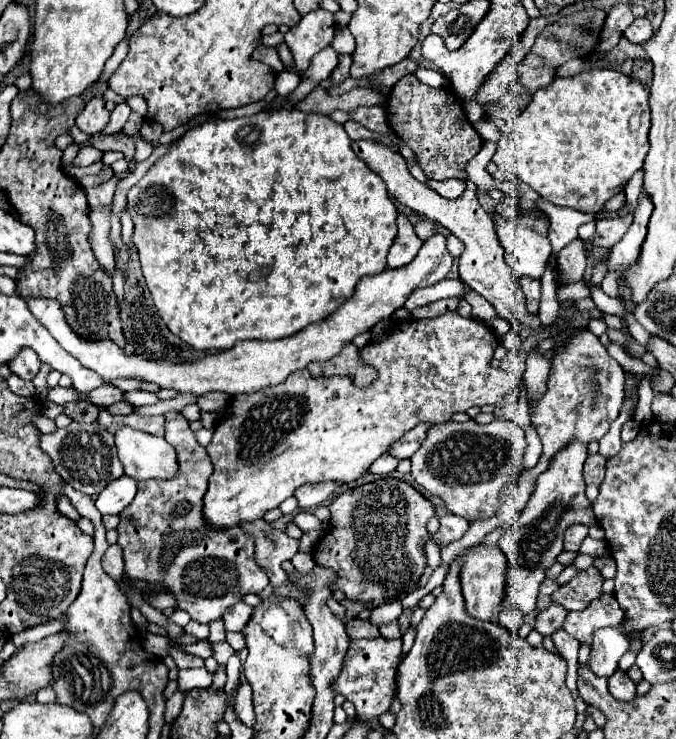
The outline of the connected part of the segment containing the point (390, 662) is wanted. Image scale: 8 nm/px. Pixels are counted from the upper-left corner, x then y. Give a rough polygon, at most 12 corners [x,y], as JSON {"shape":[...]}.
{"shape":[[355,639],[333,693],[359,719],[389,711],[401,639]]}

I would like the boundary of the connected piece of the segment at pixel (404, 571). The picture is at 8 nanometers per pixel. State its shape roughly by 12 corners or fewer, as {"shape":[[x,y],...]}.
{"shape":[[385,477],[333,499],[315,563],[381,603],[427,567],[435,507]]}

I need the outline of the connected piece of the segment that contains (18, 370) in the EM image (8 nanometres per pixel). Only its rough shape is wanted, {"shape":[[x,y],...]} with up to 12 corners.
{"shape":[[21,349],[9,369],[27,381],[41,361],[33,349]]}

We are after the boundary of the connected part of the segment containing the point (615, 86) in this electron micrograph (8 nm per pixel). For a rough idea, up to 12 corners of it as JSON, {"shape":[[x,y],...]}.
{"shape":[[555,77],[492,161],[597,213],[643,167],[649,89]]}

